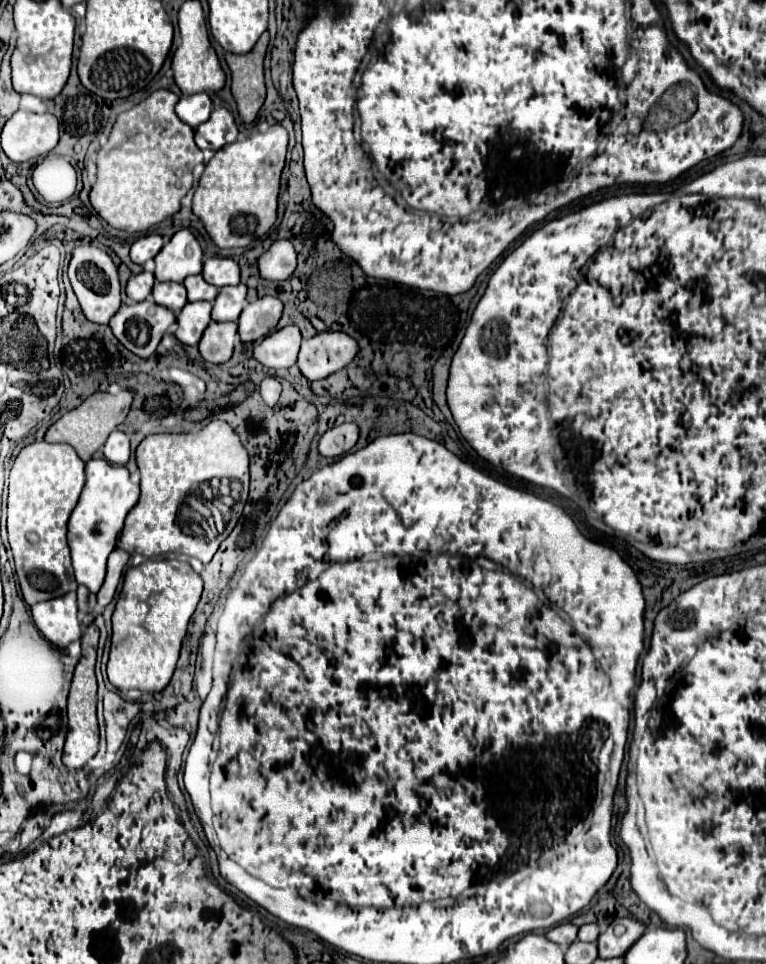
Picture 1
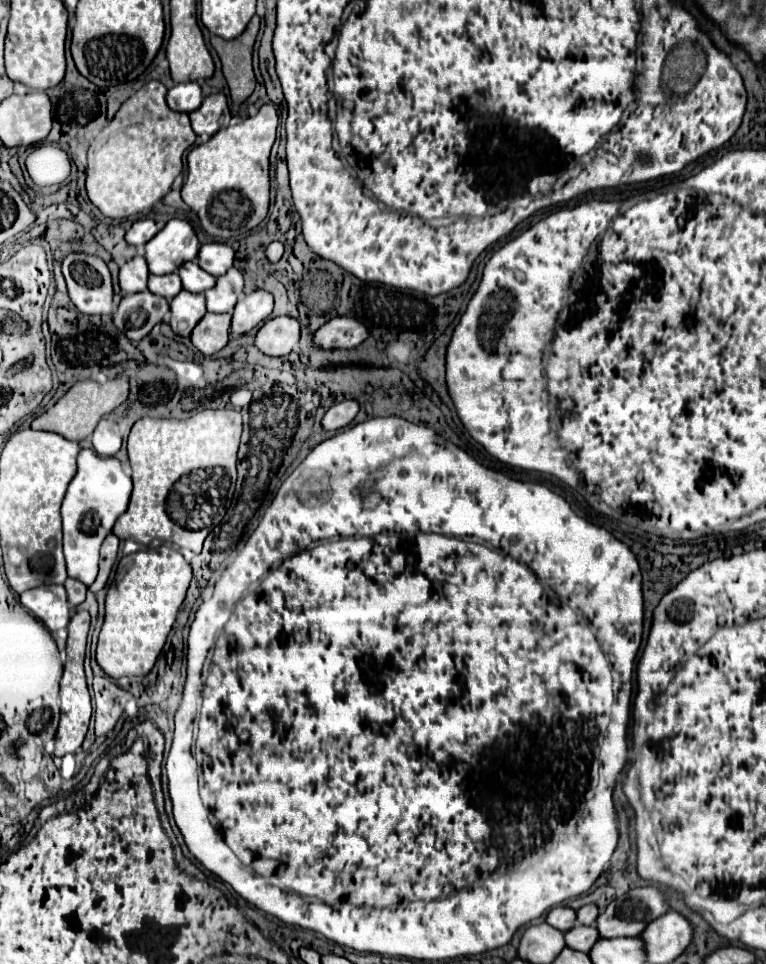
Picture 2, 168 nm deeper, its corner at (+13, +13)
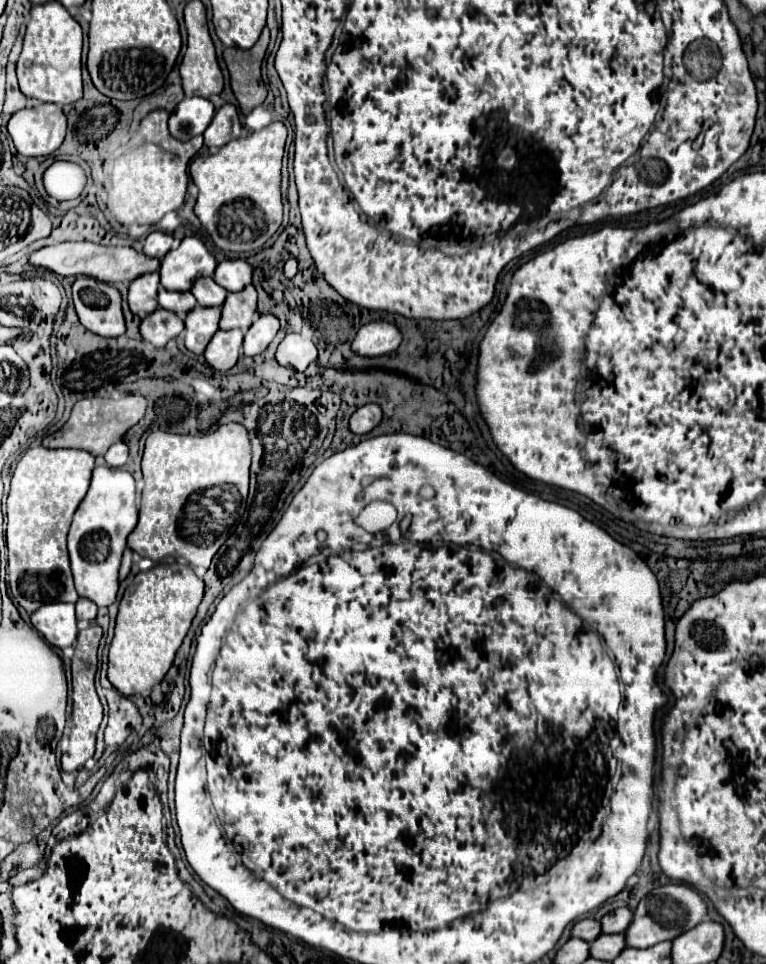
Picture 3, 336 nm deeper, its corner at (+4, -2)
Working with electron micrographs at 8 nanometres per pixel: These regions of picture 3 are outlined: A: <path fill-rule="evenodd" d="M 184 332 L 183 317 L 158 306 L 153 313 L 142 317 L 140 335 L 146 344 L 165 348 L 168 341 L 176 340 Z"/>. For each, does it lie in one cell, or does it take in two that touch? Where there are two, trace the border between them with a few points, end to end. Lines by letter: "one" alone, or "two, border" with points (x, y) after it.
A: one

